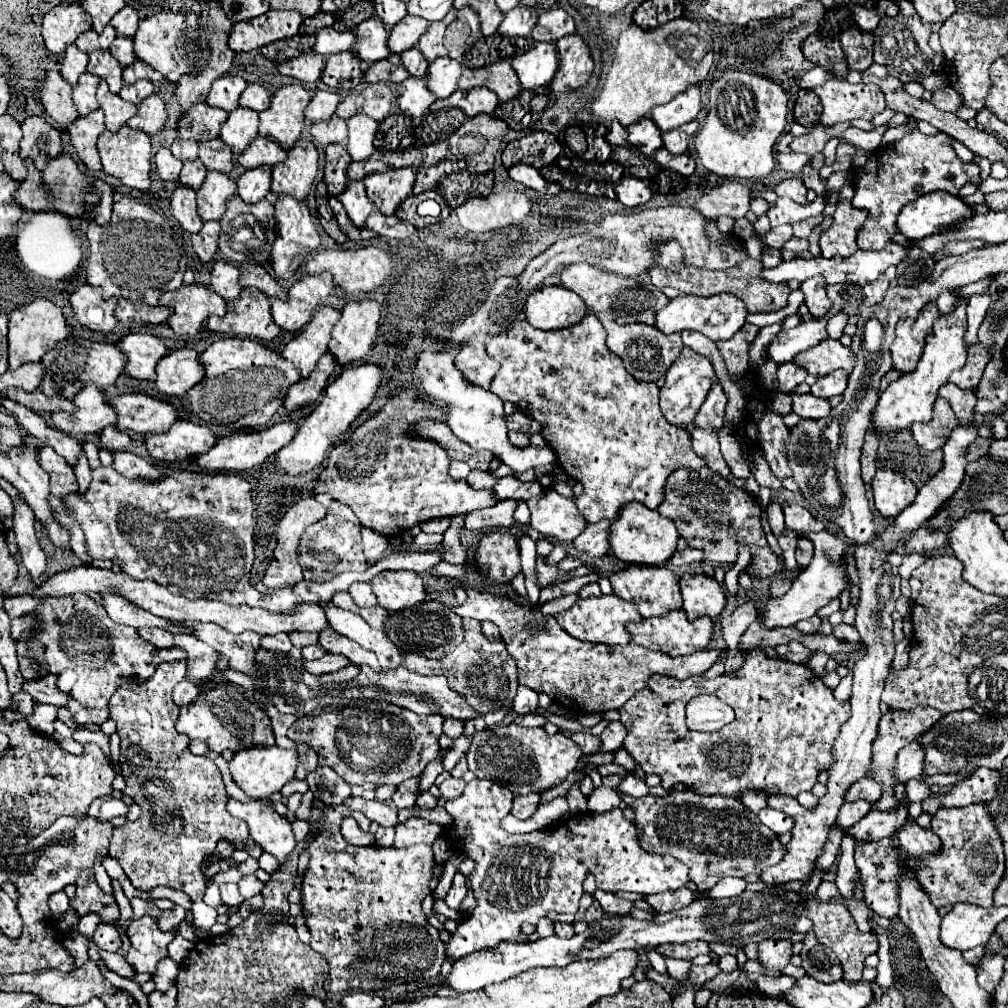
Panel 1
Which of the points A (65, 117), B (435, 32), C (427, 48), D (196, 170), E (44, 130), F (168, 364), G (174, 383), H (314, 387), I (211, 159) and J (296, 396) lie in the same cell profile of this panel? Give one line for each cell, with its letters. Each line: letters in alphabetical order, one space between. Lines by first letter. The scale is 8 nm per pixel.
A
B C
D
E
F G
H J
I

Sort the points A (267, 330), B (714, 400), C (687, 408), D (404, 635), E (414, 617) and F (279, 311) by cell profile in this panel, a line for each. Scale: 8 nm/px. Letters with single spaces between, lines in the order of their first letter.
A
B
C
D E
F

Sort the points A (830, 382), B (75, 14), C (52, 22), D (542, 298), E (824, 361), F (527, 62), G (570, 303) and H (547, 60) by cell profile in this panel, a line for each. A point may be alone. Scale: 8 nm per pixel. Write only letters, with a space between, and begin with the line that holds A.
A
B C
D G
E
F H

